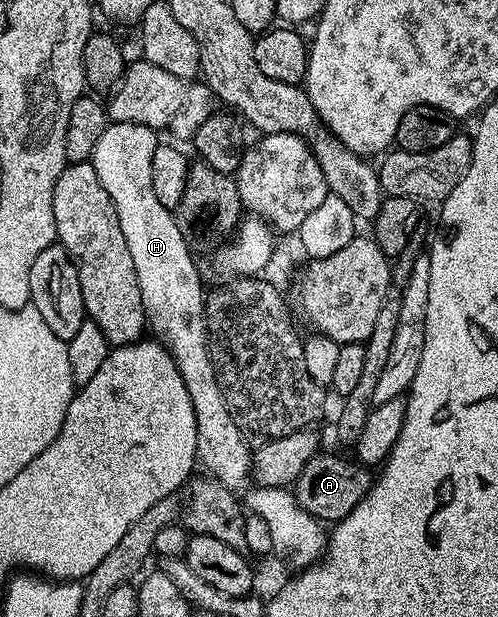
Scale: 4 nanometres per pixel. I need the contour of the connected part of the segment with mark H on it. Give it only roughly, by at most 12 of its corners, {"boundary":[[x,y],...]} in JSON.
{"boundary":[[105,127],[91,161],[143,308],[191,392],[200,465],[251,482],[211,364],[190,239],[151,188],[158,131]]}

